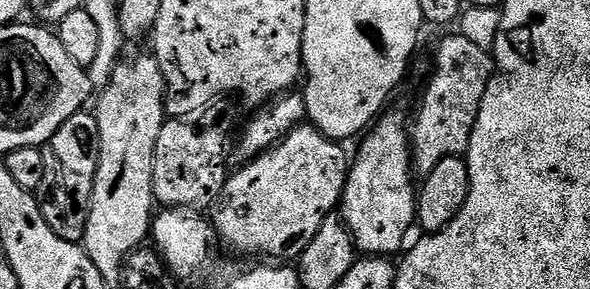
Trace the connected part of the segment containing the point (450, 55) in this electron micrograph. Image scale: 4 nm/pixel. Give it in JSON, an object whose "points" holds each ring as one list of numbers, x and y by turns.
{"points":[[453,35,453,37,448,37,440,46,436,49,436,70,432,73,432,78,428,81,428,86,424,89,424,98,420,101,420,110,416,113,416,121,411,122,410,125,410,148,412,150,412,160,414,162,414,169,417,174,426,175,430,171,434,171,434,167,447,157,458,157,468,152,468,144,470,143,470,135,474,131,474,123,478,119,478,107,482,107,482,95,486,95,486,87,490,83,494,72,494,57,491,52,482,47,477,47,475,43,470,43,470,39,459,35]]}

